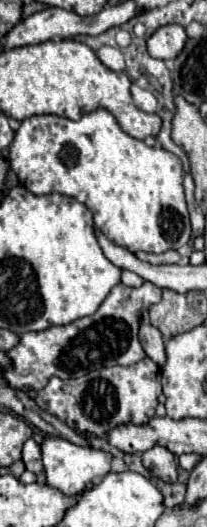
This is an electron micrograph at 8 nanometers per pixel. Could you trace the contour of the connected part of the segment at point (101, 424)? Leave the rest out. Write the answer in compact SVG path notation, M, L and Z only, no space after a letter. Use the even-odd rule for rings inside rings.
M145 357L131 367L113 365L109 369L95 369L79 379L51 377L49 383L37 391L37 405L45 409L45 413L63 419L79 433L105 437L105 433L117 425L145 425L149 419L153 419L159 395L161 369L149 357Z

